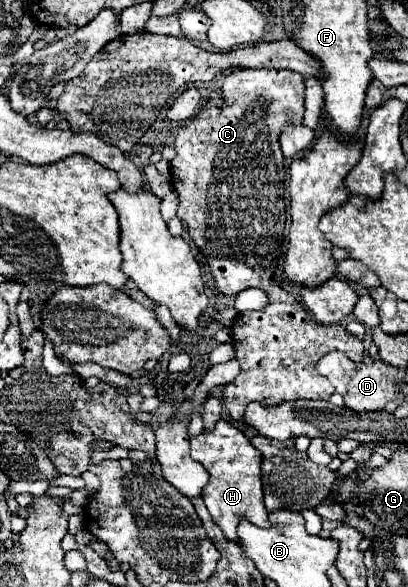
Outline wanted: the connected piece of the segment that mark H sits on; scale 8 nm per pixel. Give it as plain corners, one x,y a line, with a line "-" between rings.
219,420
211,432
201,432
191,438
191,458
201,462
211,476
203,488
203,500
227,540
239,542
237,526
241,520
249,520
259,528
269,526
269,512
261,490
261,454
239,428
227,420

